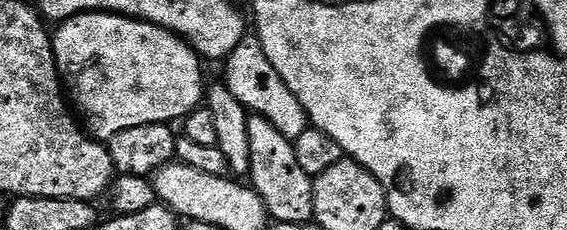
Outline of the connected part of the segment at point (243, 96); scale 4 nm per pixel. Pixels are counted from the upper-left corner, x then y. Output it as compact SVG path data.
M244 40L237 44L237 48L233 48L233 52L225 60L225 66L225 81L229 92L233 92L233 96L237 96L237 100L241 100L244 108L254 117L269 120L269 124L273 124L273 128L277 128L281 136L292 140L309 129L309 119L305 108L301 108L301 100L297 100L297 96L289 92L289 84L285 84L281 76L277 76L277 68L269 64L269 56L265 56L258 40Z

